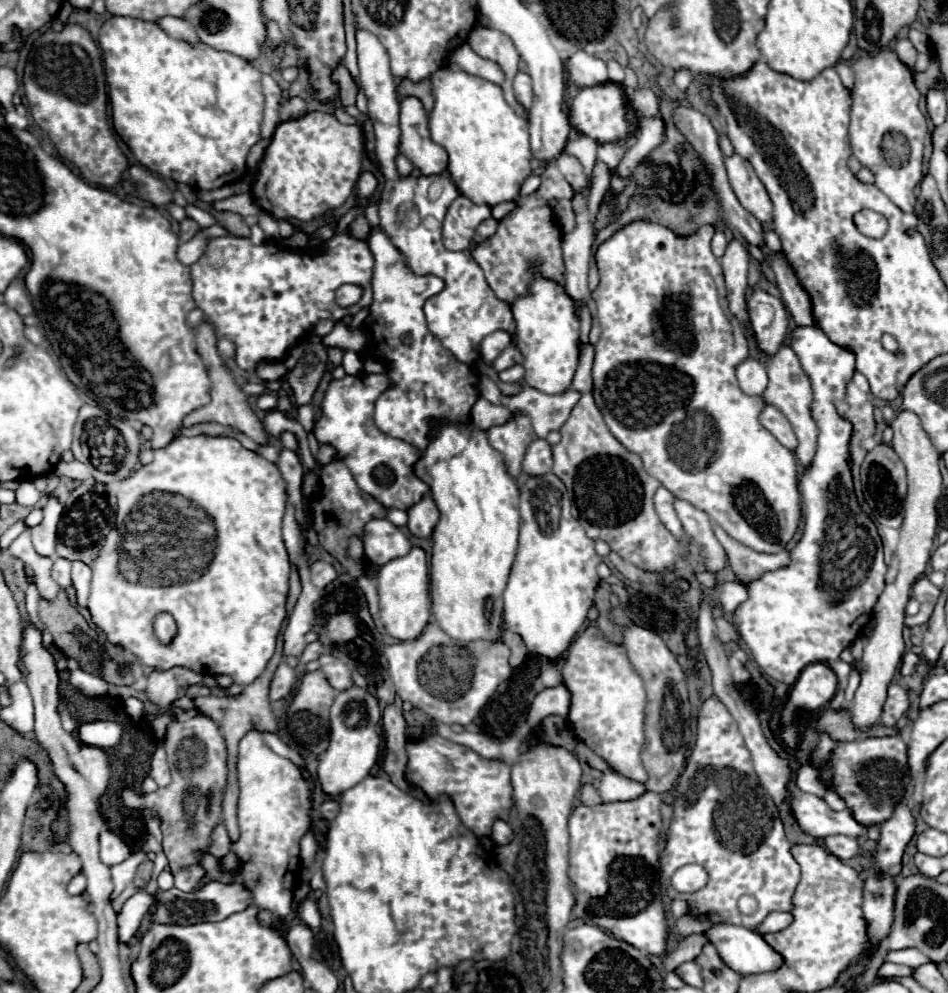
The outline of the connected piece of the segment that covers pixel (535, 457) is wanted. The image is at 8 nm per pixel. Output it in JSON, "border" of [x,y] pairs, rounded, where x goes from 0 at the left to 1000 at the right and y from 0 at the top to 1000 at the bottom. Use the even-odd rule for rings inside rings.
{"border":[[[565,441],[555,451],[555,459],[551,463],[551,475],[557,479],[576,477],[582,473],[582,449],[574,441]]]}

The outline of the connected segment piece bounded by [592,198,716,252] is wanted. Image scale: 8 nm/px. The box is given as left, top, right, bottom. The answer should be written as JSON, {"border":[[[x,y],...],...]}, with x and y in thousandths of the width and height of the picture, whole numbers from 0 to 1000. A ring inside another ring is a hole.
{"border":[[[667,199],[665,205],[662,205],[662,211],[646,226],[641,226],[639,230],[635,230],[629,240],[627,240],[627,248],[624,252],[629,254],[631,248],[641,242],[646,236],[650,236],[654,230],[658,230],[660,226],[669,224],[669,222],[686,222],[686,224],[692,224],[692,226],[698,226],[703,230],[707,230],[709,234],[713,234],[715,238],[726,238],[730,234],[734,234],[741,226],[755,226],[755,205],[747,203],[745,211],[743,209],[732,209],[732,207],[726,207],[724,203],[711,203],[711,201],[698,201],[698,199]]]}

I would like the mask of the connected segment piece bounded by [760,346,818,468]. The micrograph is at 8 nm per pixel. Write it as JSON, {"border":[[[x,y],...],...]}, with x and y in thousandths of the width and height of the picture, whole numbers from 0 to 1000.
{"border":[[[825,348],[819,356],[802,354],[802,359],[804,359],[804,367],[808,369],[808,375],[810,375],[810,381],[812,381],[812,387],[806,395],[806,403],[808,403],[808,407],[819,409],[831,421],[831,425],[835,427],[840,441],[842,441],[842,451],[838,453],[838,457],[840,457],[842,465],[850,471],[854,467],[857,459],[859,459],[861,439],[863,439],[863,431],[861,431],[861,427],[854,419],[854,405],[857,405],[854,385],[852,385],[850,377],[846,375],[844,367],[842,367],[842,359],[831,348]]]}

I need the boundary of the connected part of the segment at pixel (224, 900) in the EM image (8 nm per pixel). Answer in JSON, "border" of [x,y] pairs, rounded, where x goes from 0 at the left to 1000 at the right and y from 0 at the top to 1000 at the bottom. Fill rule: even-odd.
{"border":[[[222,886],[211,896],[205,896],[205,898],[192,898],[188,894],[169,896],[169,906],[162,916],[160,928],[162,931],[190,931],[190,933],[200,933],[209,928],[230,928],[230,926],[241,924],[247,918],[257,916],[264,910],[266,910],[266,904],[255,890],[234,890],[234,888]]]}

